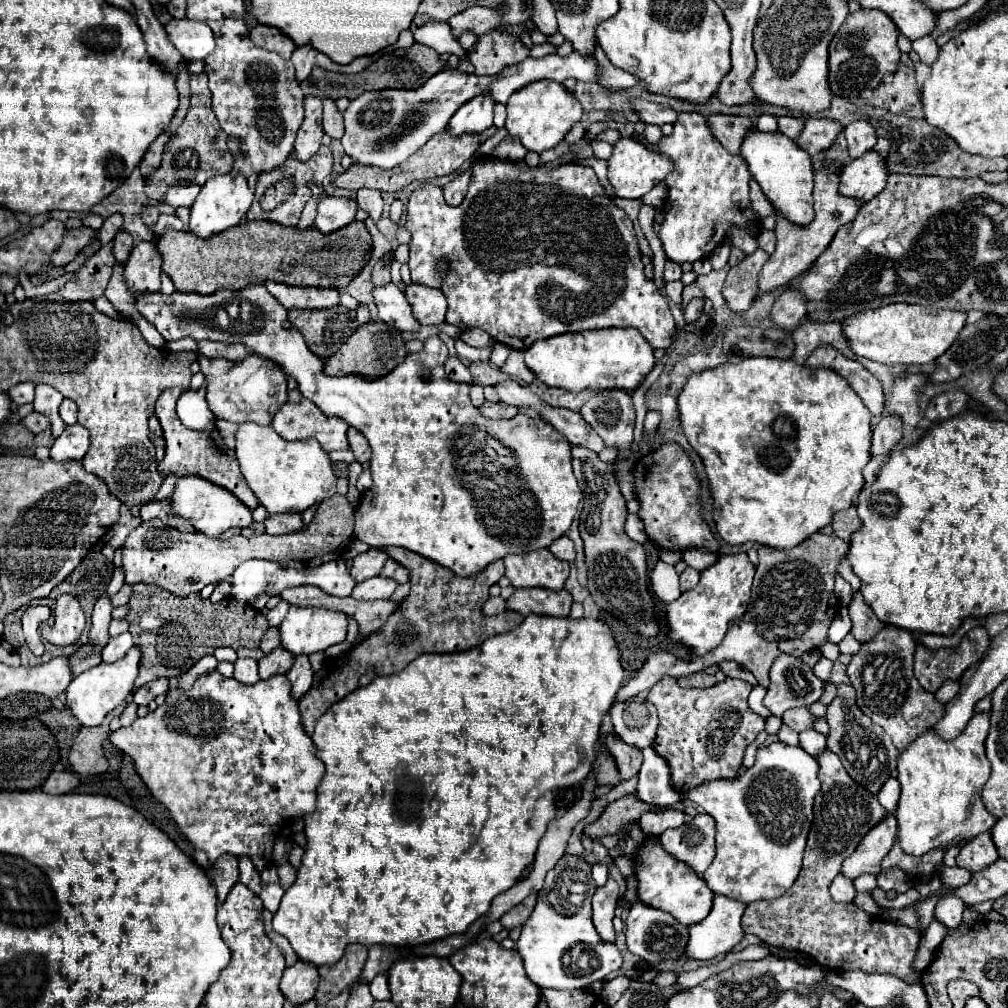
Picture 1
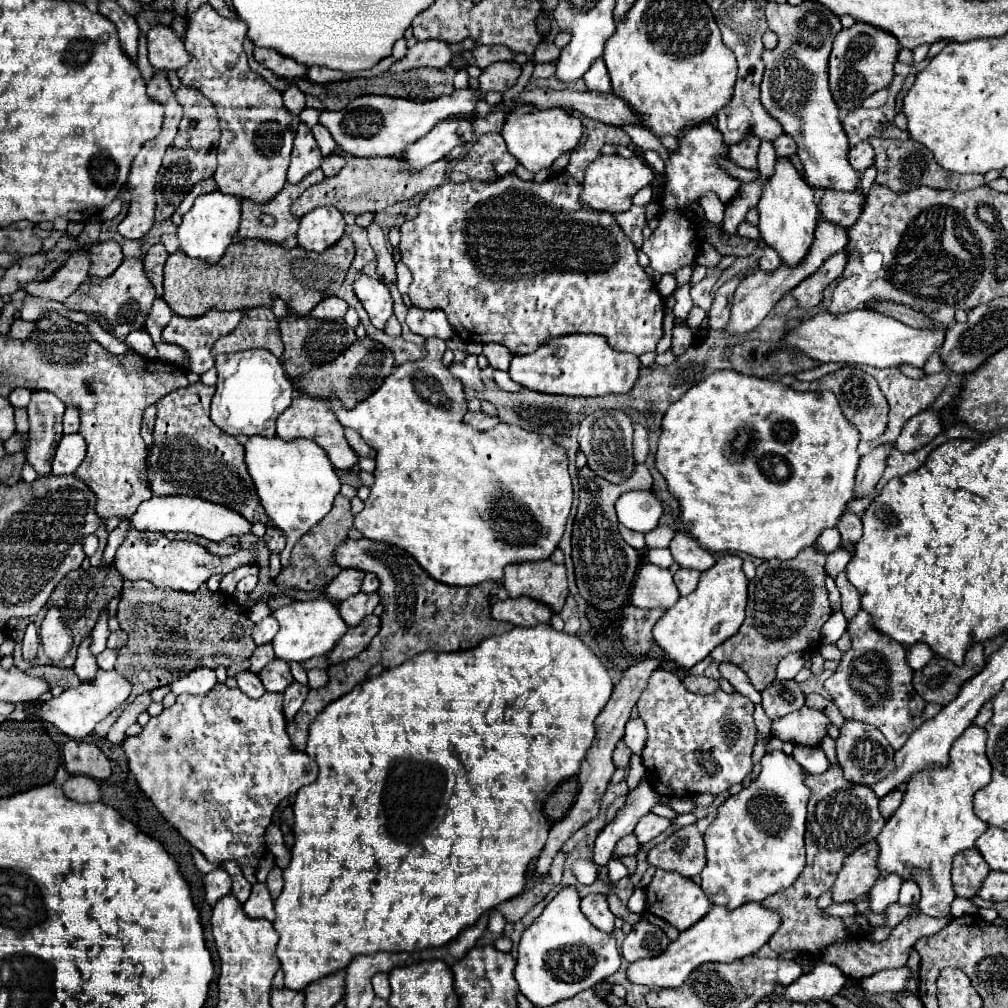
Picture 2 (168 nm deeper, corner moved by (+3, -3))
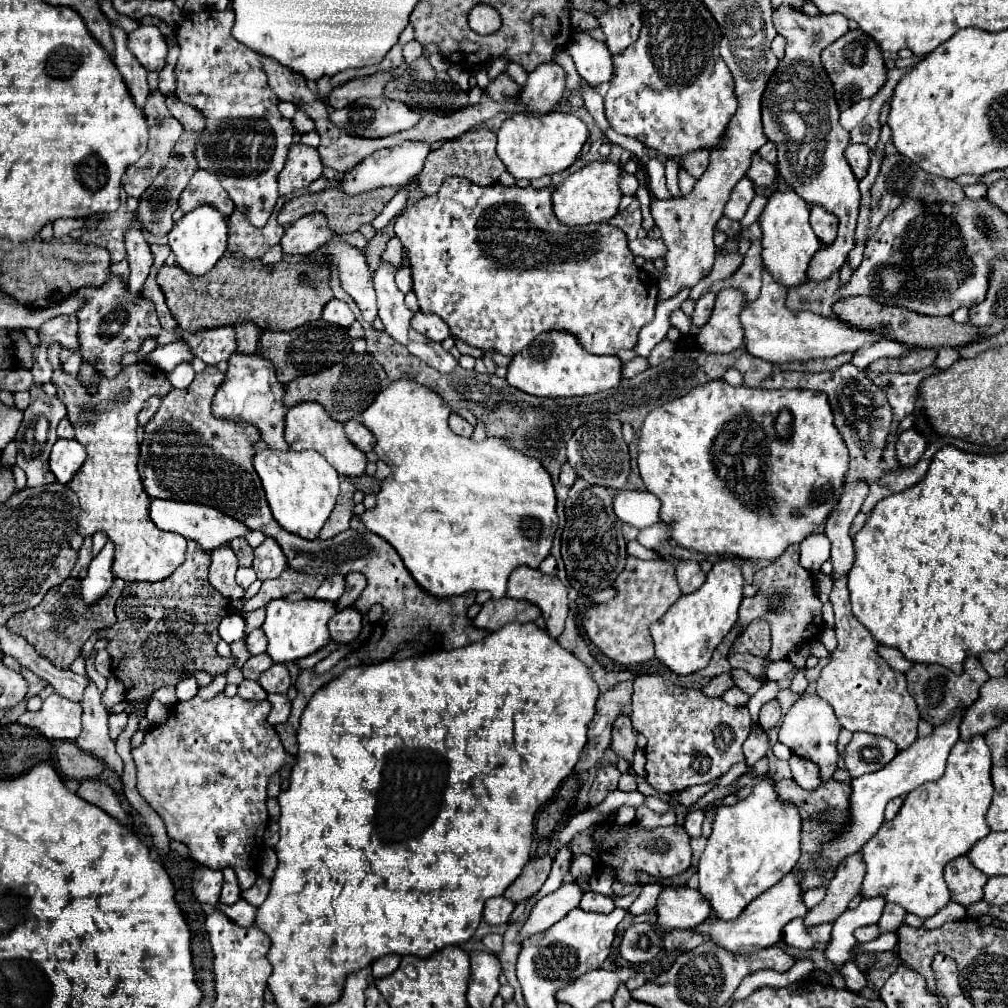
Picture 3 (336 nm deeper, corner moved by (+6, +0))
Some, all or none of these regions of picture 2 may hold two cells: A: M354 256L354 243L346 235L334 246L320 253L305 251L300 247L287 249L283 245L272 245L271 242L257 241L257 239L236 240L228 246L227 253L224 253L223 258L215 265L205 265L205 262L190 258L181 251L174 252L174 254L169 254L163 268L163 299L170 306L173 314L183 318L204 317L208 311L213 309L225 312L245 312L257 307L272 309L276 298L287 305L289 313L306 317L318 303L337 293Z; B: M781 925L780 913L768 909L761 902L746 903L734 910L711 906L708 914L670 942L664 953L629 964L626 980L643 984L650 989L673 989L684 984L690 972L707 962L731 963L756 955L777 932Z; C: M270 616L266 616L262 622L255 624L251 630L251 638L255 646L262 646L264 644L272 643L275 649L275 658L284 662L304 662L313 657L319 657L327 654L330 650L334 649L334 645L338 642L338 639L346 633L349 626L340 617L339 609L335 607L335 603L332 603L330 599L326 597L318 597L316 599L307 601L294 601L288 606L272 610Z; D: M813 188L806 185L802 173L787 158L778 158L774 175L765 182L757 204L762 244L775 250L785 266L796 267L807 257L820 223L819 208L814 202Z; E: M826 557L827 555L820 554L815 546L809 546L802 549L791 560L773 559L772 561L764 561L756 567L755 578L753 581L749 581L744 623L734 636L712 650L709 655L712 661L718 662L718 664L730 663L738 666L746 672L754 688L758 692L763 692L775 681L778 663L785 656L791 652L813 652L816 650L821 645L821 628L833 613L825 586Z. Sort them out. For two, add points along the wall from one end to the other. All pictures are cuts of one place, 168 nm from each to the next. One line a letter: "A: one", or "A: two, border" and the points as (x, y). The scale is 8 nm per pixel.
A: one
B: one
C: two, border (271, 614), (278, 625), (271, 642)
D: one
E: one

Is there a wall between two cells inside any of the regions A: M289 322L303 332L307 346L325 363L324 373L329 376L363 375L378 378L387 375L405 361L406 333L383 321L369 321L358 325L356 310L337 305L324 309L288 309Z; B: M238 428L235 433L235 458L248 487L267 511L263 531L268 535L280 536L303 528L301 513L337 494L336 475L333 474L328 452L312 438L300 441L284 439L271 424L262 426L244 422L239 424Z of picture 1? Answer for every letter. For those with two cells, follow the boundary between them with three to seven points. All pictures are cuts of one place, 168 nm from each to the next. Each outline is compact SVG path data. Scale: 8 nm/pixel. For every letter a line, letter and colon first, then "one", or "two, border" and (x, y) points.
A: two, border (360, 325), (331, 356), (324, 360)
B: two, border (301, 512), (273, 513), (268, 515)

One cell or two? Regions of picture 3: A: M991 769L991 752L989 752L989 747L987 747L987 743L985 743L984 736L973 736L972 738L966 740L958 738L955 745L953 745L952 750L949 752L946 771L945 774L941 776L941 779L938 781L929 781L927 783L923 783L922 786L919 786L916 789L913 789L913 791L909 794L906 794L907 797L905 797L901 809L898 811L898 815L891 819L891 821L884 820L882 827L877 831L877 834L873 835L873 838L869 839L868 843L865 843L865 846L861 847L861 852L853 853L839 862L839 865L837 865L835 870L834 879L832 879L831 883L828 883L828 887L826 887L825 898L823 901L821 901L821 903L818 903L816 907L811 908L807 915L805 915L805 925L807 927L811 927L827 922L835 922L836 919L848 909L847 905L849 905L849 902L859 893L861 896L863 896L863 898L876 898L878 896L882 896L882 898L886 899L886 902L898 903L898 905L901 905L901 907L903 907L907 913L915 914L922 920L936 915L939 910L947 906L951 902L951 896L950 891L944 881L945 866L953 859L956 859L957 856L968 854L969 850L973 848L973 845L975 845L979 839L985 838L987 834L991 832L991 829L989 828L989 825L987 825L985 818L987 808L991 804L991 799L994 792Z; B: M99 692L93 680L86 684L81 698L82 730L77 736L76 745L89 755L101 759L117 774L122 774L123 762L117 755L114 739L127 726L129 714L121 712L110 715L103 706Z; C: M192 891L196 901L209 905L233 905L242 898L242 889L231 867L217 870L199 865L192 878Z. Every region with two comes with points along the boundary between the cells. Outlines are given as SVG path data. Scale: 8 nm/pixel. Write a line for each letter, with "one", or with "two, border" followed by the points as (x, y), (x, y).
A: two, border (861, 852), (861, 861), (865, 866), (865, 872), (861, 880), (860, 892)
B: two, border (110, 715), (107, 718), (107, 732), (113, 740)
C: two, border (222, 870), (223, 882), (218, 899), (220, 902)

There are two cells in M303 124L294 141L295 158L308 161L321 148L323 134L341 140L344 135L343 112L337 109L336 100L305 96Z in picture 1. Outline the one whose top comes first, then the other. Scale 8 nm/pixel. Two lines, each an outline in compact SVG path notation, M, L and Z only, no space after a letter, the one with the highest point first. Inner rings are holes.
M305 96L303 124L299 126L294 141L295 158L308 161L321 148L324 134L322 124L323 98Z
M323 98L322 124L324 133L333 139L341 140L344 135L343 112L337 109L336 100Z

